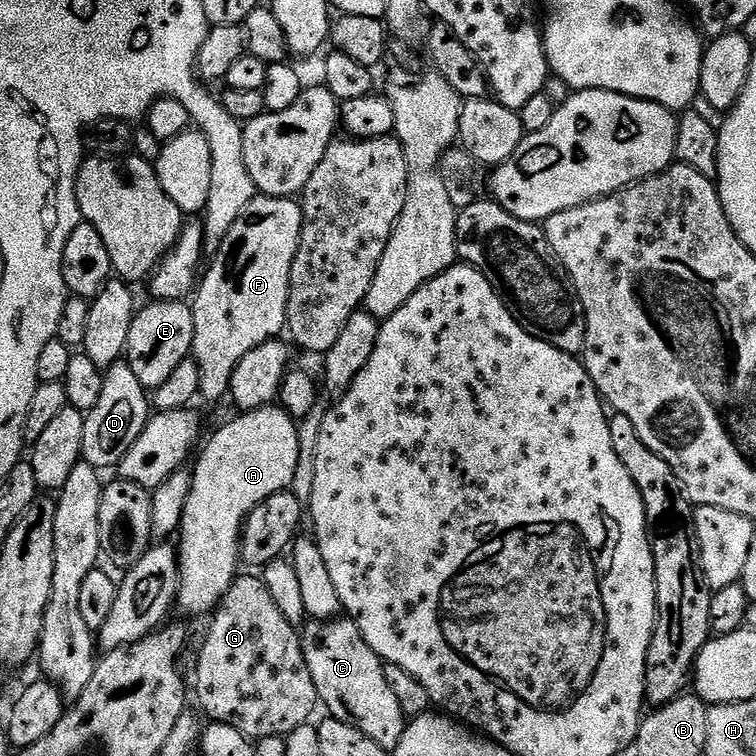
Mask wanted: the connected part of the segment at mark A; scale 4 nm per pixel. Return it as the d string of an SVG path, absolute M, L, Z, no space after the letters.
M280 406L259 408L253 412L236 414L229 424L224 424L199 449L195 457L196 468L191 469L192 485L190 498L186 498L186 510L178 533L178 555L180 558L180 586L176 589L178 608L200 616L211 613L219 604L226 590L230 590L233 580L241 567L240 531L244 519L251 514L254 506L266 502L274 494L291 489L294 470L298 470L300 457L300 429L291 414Z

